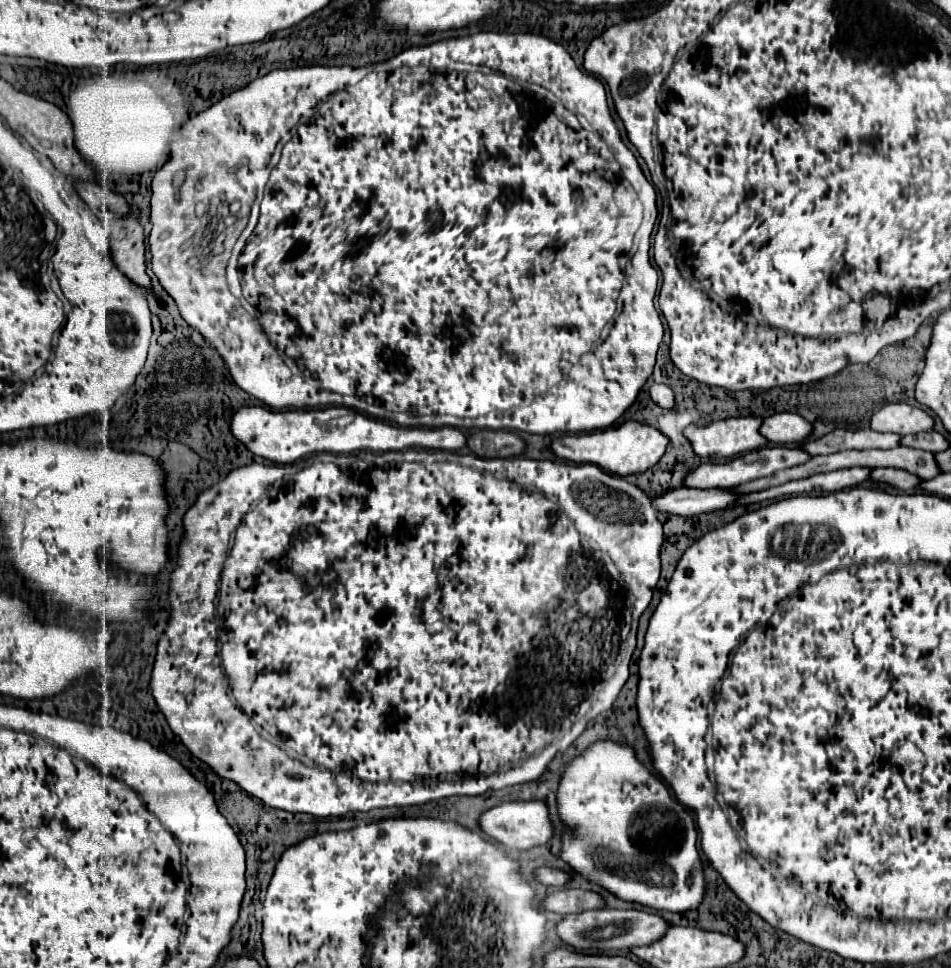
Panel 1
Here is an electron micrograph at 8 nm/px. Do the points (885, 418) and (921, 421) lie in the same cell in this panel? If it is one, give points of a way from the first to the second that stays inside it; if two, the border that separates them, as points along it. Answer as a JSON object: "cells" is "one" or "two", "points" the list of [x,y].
{"cells":"one","points":[[904,419]]}

